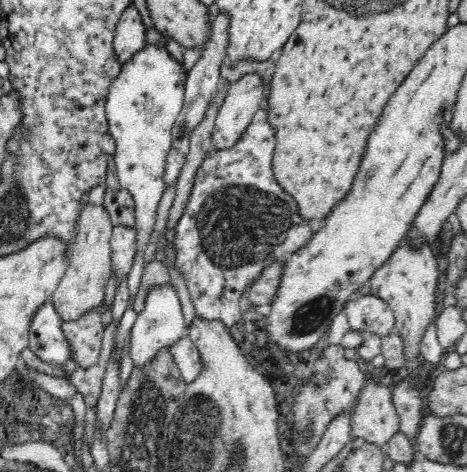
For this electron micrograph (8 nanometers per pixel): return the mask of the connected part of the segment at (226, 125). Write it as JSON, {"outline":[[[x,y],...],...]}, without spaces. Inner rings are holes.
{"outline":[[[247,73],[231,85],[214,120],[213,148],[230,148],[242,136],[265,95],[257,73]]]}

